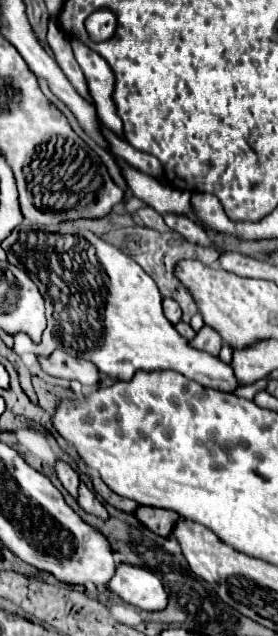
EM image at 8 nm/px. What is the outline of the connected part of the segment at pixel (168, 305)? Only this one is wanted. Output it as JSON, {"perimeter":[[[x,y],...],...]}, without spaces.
{"perimeter":[[[163,299],[163,313],[165,313],[165,317],[167,317],[173,325],[181,321],[181,309],[179,309],[179,305],[177,305],[173,299]]]}

